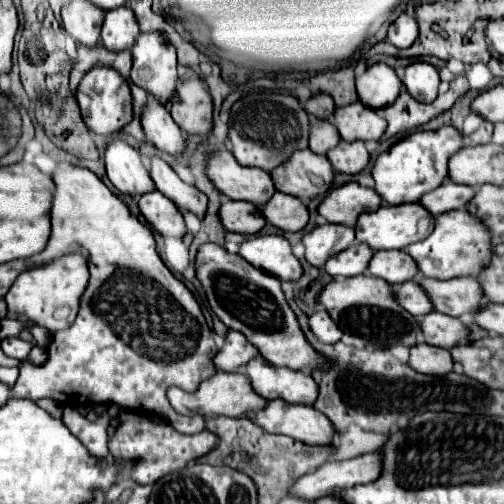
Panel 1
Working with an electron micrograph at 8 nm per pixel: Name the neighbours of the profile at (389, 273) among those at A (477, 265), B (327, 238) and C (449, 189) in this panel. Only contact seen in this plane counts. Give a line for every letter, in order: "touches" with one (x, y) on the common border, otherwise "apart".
A: touches (413, 259)
B: apart
C: apart

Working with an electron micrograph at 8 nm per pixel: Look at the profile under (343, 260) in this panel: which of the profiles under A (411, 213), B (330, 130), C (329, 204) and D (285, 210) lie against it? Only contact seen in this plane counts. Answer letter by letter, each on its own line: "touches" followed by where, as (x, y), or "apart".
A: touches (366, 243)
B: apart
C: apart
D: apart

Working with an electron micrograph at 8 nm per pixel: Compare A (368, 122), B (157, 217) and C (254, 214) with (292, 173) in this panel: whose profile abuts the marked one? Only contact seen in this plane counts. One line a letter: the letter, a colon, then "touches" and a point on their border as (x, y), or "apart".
A: apart
B: apart
C: apart

